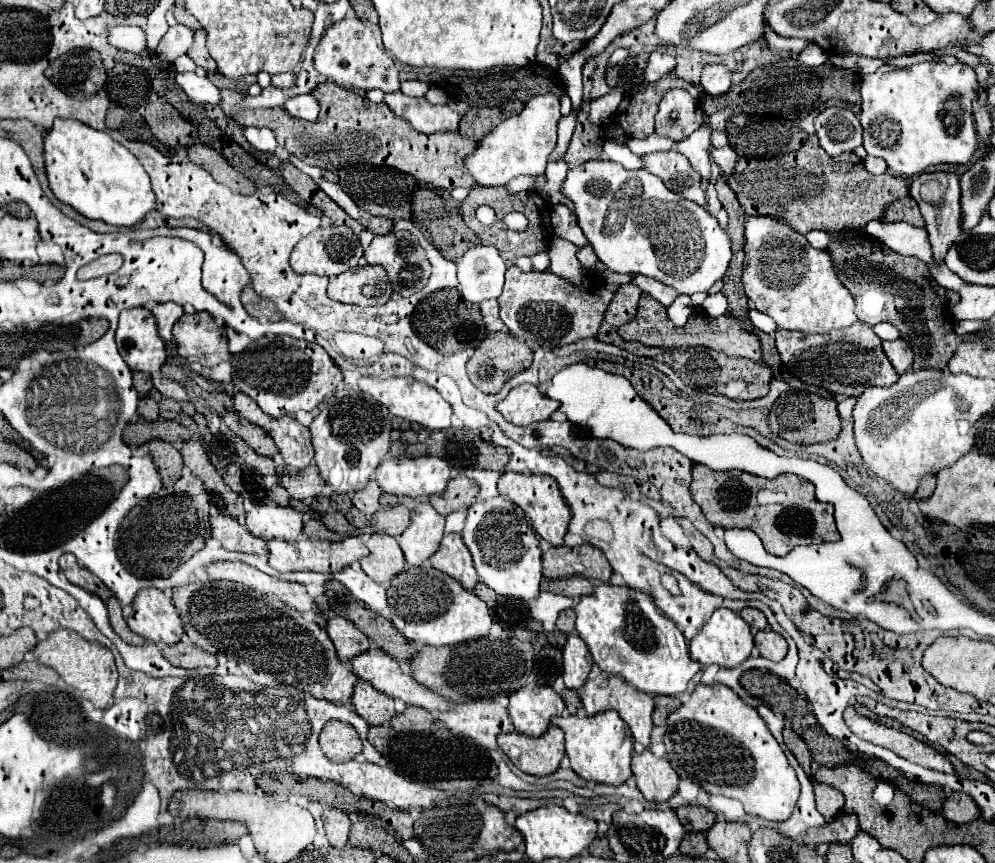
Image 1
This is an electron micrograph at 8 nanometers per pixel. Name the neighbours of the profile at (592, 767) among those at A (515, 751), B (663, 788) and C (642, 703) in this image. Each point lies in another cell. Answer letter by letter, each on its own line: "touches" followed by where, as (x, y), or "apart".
A: touches (564, 736)
B: touches (630, 764)
C: touches (619, 717)

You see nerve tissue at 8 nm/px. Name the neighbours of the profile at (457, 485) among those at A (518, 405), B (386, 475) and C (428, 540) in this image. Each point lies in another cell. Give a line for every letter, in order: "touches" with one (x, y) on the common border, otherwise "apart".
A: apart
B: touches (442, 491)
C: touches (435, 509)

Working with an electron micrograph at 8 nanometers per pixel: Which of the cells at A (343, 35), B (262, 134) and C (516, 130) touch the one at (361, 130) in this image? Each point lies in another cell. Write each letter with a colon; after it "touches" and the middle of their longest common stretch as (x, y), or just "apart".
A: touches (337, 84)
B: touches (265, 127)
C: touches (465, 166)

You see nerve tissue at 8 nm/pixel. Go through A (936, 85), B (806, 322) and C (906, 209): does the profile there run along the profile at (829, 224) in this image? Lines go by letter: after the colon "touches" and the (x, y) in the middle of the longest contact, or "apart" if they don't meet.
A: touches (898, 176)
B: touches (780, 222)
C: touches (889, 203)

